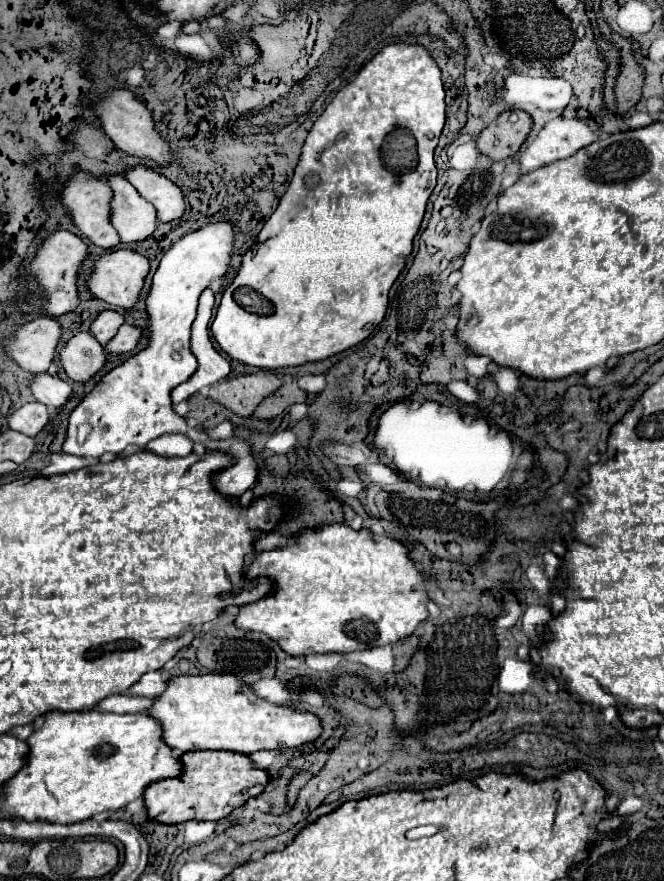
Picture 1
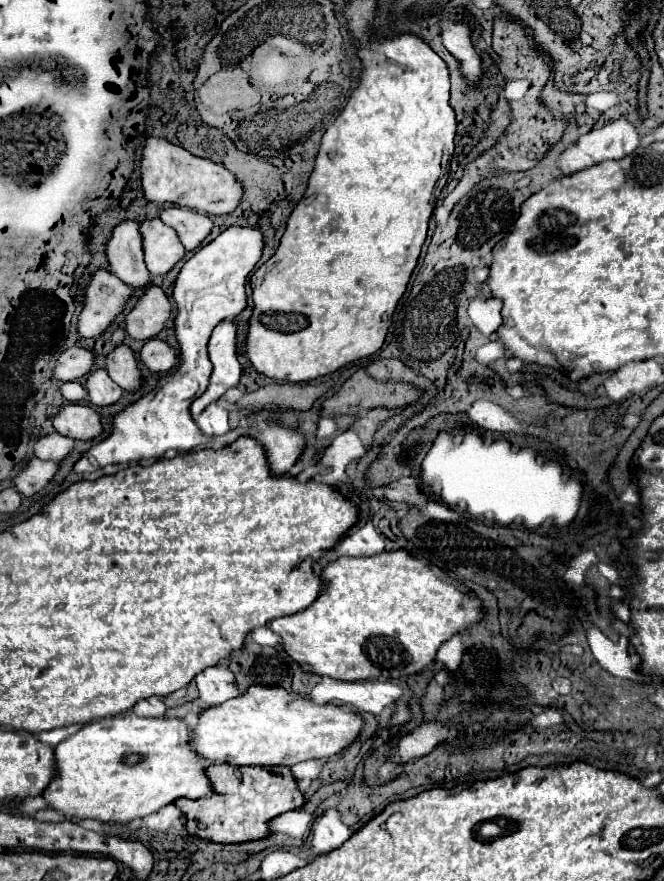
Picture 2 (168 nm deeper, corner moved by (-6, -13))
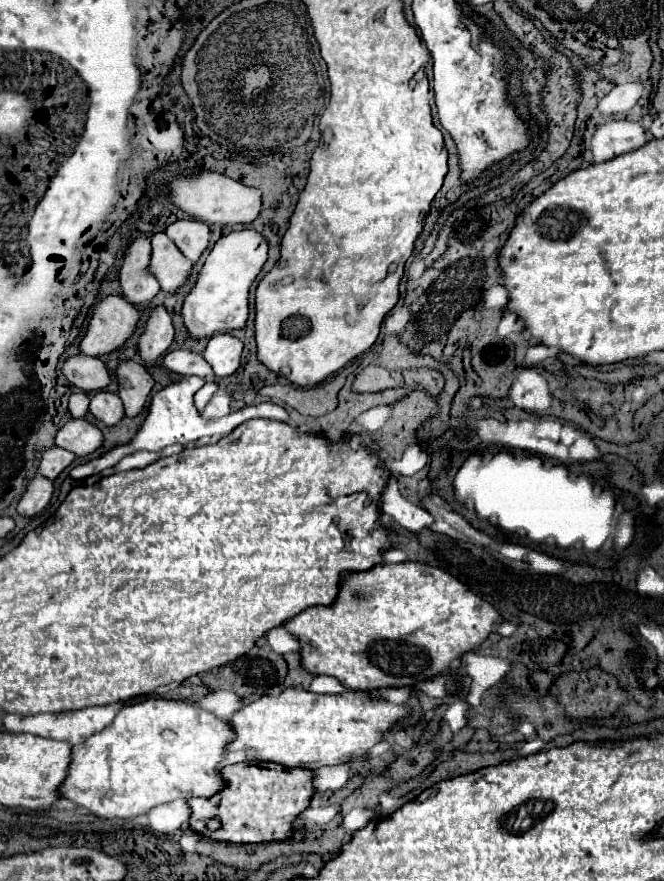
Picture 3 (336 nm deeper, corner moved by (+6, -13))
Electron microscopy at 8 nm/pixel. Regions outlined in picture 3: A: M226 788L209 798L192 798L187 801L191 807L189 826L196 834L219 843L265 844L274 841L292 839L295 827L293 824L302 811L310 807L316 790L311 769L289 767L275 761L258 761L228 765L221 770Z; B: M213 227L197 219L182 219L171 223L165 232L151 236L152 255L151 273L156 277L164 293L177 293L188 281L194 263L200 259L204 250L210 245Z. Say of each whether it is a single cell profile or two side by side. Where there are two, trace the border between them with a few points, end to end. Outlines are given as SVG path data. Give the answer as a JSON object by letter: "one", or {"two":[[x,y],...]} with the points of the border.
{"A":"one","B":{"two":[[165,231],[165,234],[172,243],[193,263]]}}

